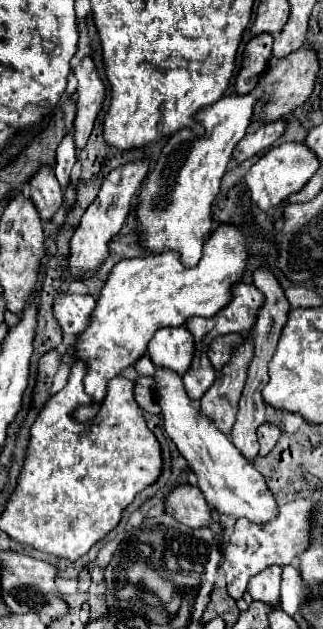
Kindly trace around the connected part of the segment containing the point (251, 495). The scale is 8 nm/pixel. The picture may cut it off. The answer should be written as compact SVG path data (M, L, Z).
M155 366L155 376L153 378L155 378L155 402L159 404L161 414L163 414L163 422L165 422L163 428L167 432L167 436L173 440L173 444L177 446L177 450L181 452L181 456L189 462L189 468L195 472L195 476L199 480L197 486L201 488L207 504L215 506L225 516L247 518L251 522L269 522L271 518L275 518L277 502L267 488L265 478L253 468L253 464L247 458L243 458L243 454L233 446L233 442L223 432L219 432L215 428L215 424L193 406L193 400L187 396L187 392L183 388L181 376L177 372L169 370L169 368Z

